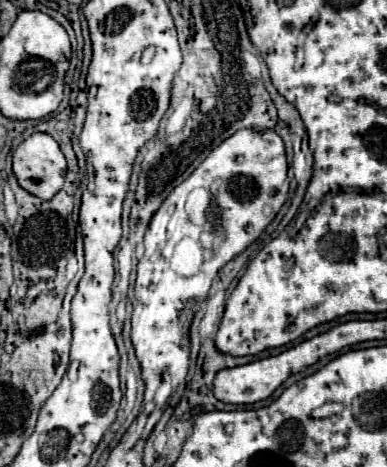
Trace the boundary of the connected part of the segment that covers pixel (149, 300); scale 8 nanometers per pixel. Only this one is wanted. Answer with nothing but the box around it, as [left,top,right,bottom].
[130,129,290,402]

